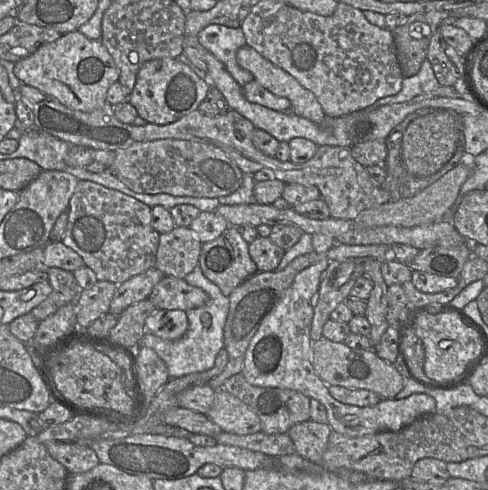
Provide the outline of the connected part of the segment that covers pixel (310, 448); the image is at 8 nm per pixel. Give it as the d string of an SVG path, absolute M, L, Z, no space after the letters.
M311 419L293 425L288 434L295 451L300 456L315 464L321 464L332 429L328 423L320 423Z

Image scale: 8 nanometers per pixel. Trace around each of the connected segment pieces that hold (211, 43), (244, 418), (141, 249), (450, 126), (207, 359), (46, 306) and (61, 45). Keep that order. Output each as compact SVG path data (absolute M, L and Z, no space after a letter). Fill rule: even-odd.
M210 24L205 26L196 36L199 43L223 63L228 73L242 87L254 77L241 68L236 61L236 53L246 45L241 27L230 28L224 25Z
M223 388L215 390L213 404L206 415L223 432L248 435L262 430L260 418L247 404Z
M79 180L69 201L69 209L67 229L62 242L81 256L85 265L95 272L98 281L121 284L155 266L160 233L152 227L151 208L145 203L98 183Z
M436 109L414 119L403 133L400 154L403 166L415 177L437 173L454 155L463 138L462 116L445 109Z
M199 265L195 266L195 268L189 274L187 274L183 279L188 284L204 290L209 296L209 300L207 301L207 303L203 307L194 308L186 311L187 318L188 318L188 329L185 335L180 339L164 340L151 333L146 332L139 343L139 346L145 346L153 349L158 354L158 356L165 362L168 368L170 379L178 378L191 373L203 372L211 369L214 366L217 354L224 347L223 332L224 332L224 326L227 319L227 315L229 312L229 297L225 296L221 292L220 288L216 284L211 282L203 274ZM205 313L208 313L211 317L211 325L209 327L205 326L201 320L202 315Z
M52 267L47 269L47 273L52 292L31 310L38 322L54 314L64 305L75 301L80 293L73 272Z
M78 30L62 34L56 41L40 46L34 53L14 63L14 74L26 85L39 89L62 105L82 112L101 108L109 87L119 79L119 70L101 40L91 40Z

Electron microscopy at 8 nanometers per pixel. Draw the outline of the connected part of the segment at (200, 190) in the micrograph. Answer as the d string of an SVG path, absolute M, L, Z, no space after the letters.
M182 139L135 142L114 151L113 163L107 168L136 193L219 198L235 192L243 182L244 172L219 147Z

